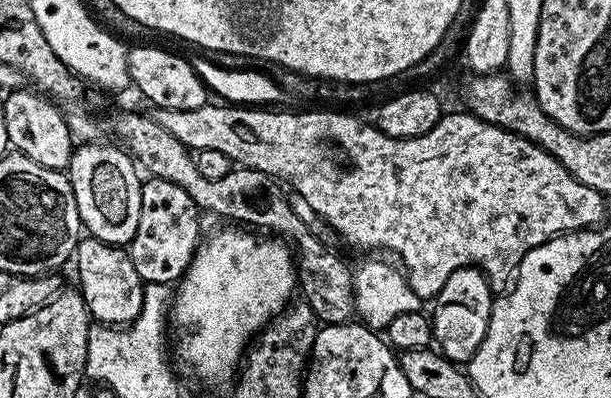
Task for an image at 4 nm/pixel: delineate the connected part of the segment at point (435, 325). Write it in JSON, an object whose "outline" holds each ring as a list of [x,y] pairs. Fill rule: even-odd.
{"outline":[[[476,267],[460,269],[443,283],[432,302],[432,340],[440,354],[454,363],[467,363],[479,351],[487,335],[489,316],[493,313],[495,294],[489,288],[489,280]]]}

